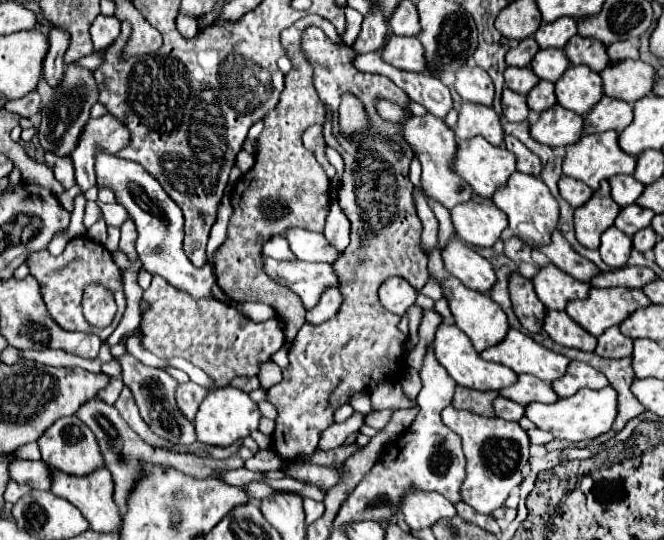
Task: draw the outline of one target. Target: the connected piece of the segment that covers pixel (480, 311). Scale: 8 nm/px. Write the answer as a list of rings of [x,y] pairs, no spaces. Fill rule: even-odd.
[[[434,249],[430,255],[428,255],[428,271],[430,275],[442,285],[442,291],[444,291],[444,297],[448,299],[448,305],[450,305],[450,311],[454,315],[454,321],[456,321],[456,327],[462,329],[468,339],[472,341],[474,349],[480,353],[482,349],[488,349],[496,343],[500,343],[504,339],[504,335],[508,333],[510,325],[508,325],[508,319],[506,319],[506,313],[500,309],[500,305],[496,305],[496,301],[492,301],[486,293],[480,293],[480,291],[472,291],[468,289],[466,285],[462,285],[456,277],[452,277],[450,273],[446,273],[444,265],[440,263],[440,251]]]

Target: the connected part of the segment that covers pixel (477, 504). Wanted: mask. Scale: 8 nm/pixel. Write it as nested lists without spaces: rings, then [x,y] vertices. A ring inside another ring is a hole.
[[[452,405],[446,407],[446,425],[462,437],[466,455],[466,481],[462,483],[462,501],[474,507],[478,513],[492,513],[502,507],[514,487],[522,483],[522,467],[528,463],[528,435],[518,423],[504,421],[500,417],[484,417],[472,411],[458,411]]]

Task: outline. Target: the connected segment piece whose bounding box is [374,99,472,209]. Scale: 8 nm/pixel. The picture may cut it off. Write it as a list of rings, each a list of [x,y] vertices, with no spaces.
[[[376,99],[374,103],[378,115],[384,121],[390,121],[394,125],[398,125],[402,129],[402,137],[404,141],[412,147],[414,157],[420,159],[422,165],[422,187],[424,193],[436,201],[440,201],[446,209],[452,209],[458,203],[464,203],[472,197],[472,189],[468,189],[468,185],[464,185],[464,181],[460,181],[460,177],[456,177],[450,169],[448,169],[448,161],[452,161],[452,153],[456,151],[456,137],[454,131],[448,129],[444,125],[442,119],[432,117],[430,113],[422,115],[422,117],[412,117],[404,111],[404,107],[400,107],[394,101],[388,99]]]

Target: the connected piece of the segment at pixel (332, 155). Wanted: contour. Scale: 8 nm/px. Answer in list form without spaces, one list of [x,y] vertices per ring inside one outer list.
[[[326,145],[326,157],[328,157],[328,161],[336,167],[336,179],[334,179],[334,187],[332,187],[332,199],[336,199],[336,191],[338,191],[338,183],[340,183],[340,179],[342,179],[342,169],[344,169],[344,161],[342,161],[342,157],[340,157],[340,153],[336,151],[336,149],[332,149],[332,147],[328,147]]]

